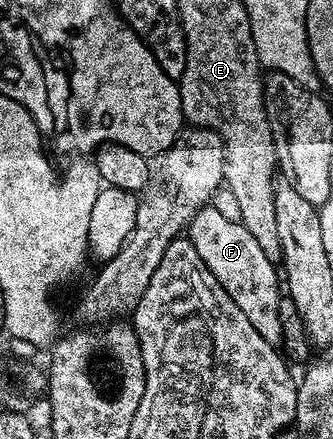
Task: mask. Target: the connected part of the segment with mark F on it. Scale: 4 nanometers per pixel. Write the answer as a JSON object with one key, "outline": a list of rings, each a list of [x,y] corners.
{"outline":[[[205,205],[186,228],[186,238],[192,242],[194,249],[198,249],[198,257],[214,273],[218,285],[226,289],[226,293],[246,313],[246,321],[262,333],[262,337],[270,344],[279,344],[282,337],[282,323],[278,321],[278,305],[282,298],[282,283],[278,278],[277,264],[254,241],[254,233],[246,229],[243,223],[222,217],[214,205]]]}

